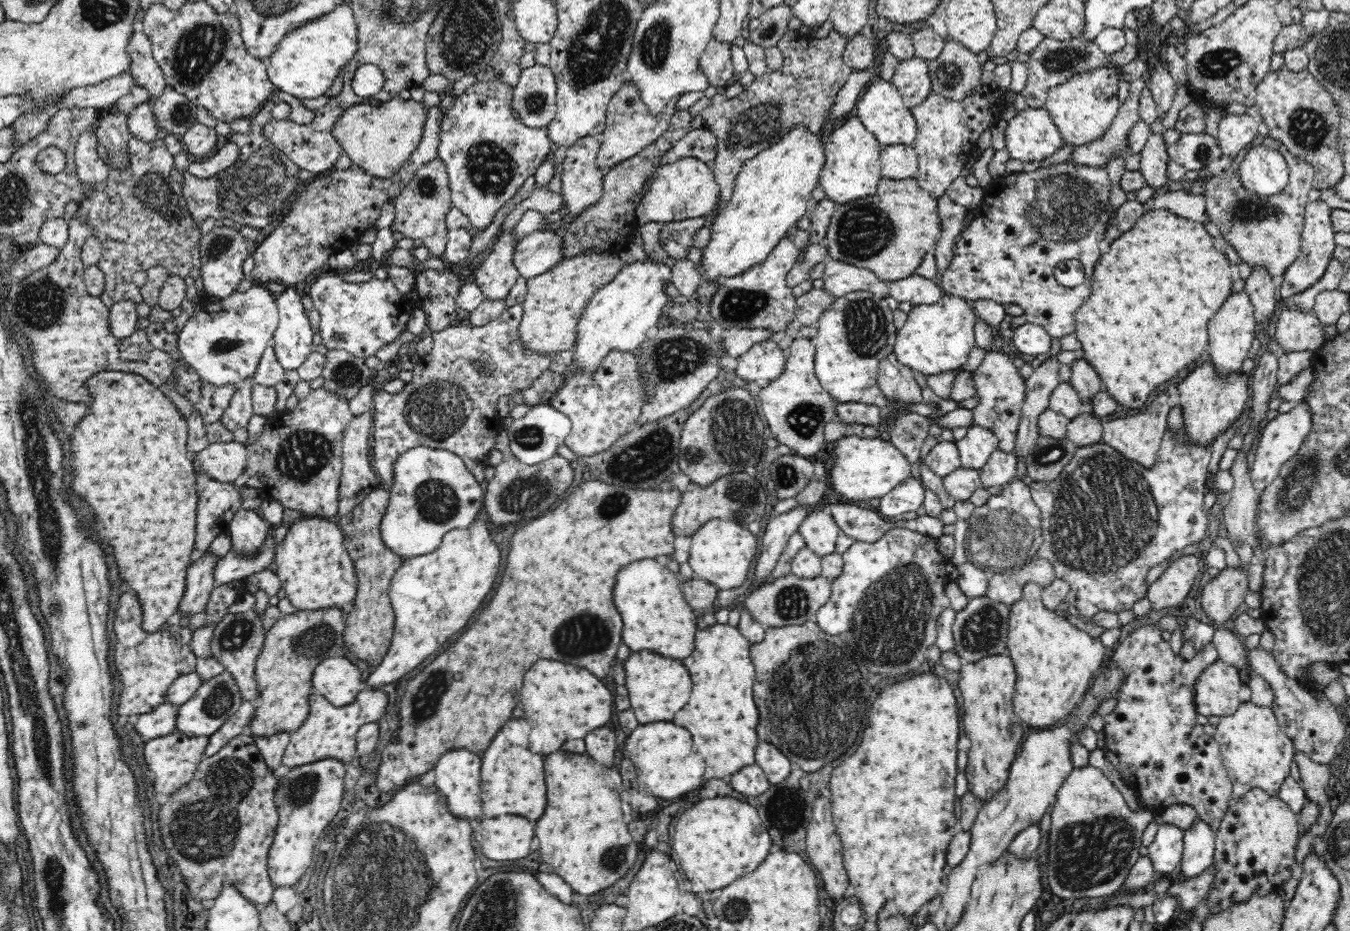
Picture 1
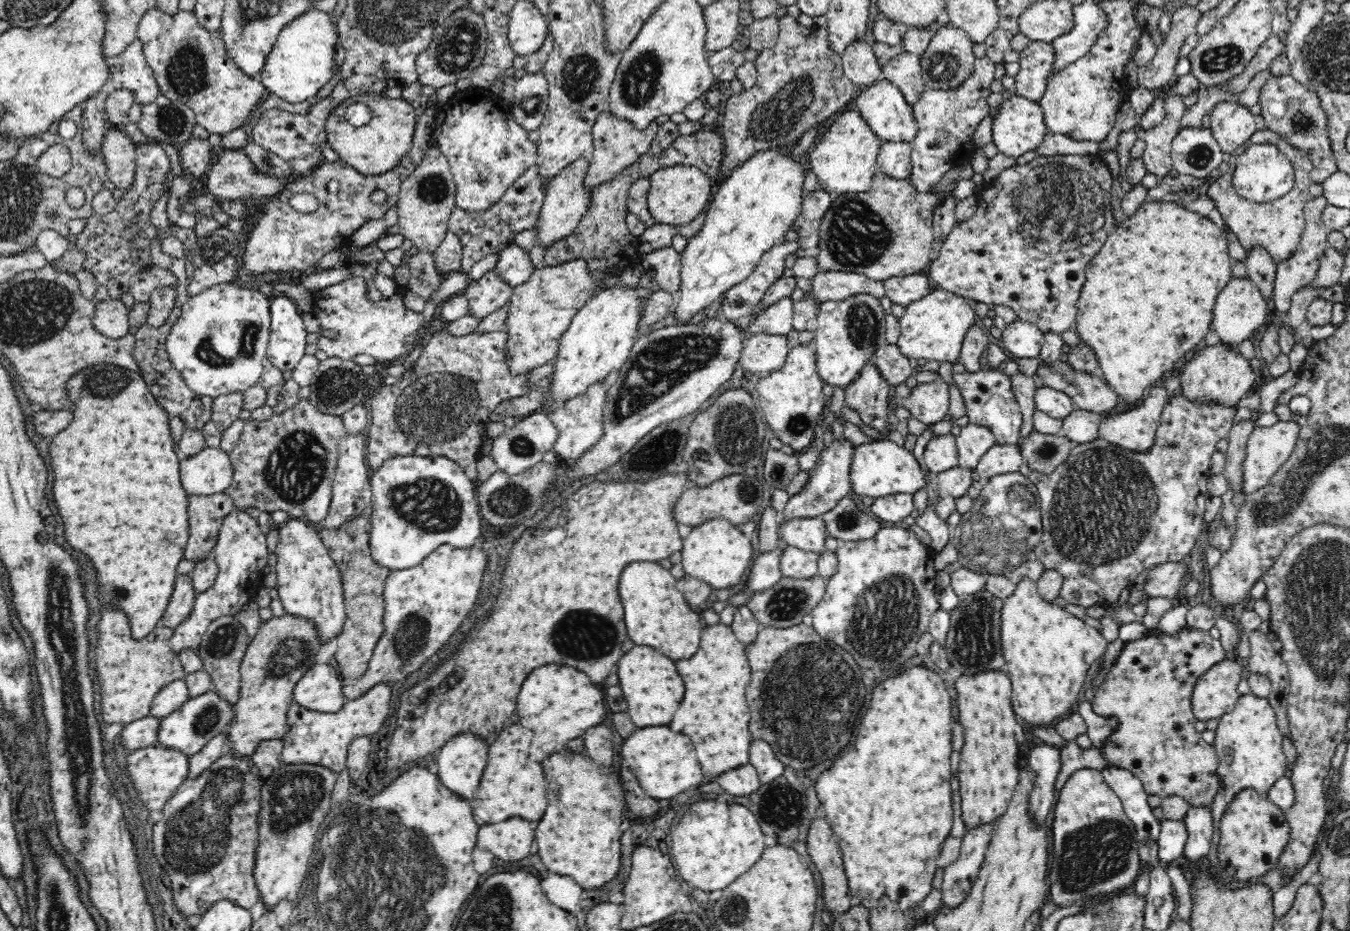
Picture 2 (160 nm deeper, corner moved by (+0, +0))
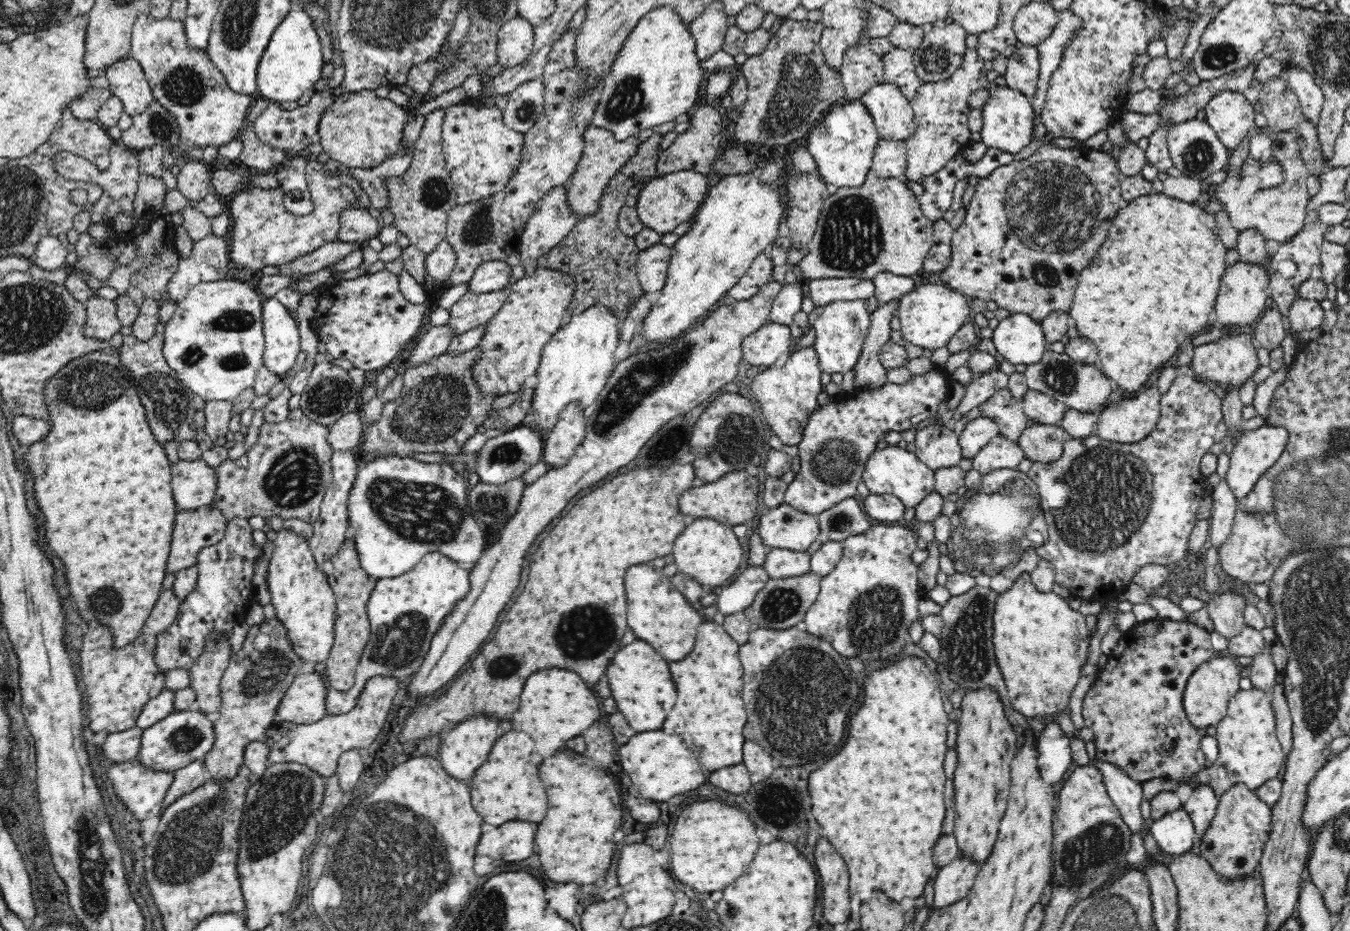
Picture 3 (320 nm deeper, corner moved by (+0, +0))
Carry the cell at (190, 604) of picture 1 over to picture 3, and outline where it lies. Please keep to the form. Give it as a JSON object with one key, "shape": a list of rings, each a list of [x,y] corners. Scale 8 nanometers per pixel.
{"shape":[[[170,590],[160,593],[152,613],[144,622],[144,631],[149,634],[150,639],[173,627],[179,612],[180,602],[181,600],[176,598],[176,595]]]}

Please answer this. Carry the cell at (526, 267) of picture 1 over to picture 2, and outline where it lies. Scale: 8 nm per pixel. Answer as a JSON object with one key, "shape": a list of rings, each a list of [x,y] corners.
{"shape":[[[510,244],[499,252],[496,264],[492,268],[492,271],[496,271],[498,277],[511,287],[526,282],[533,270],[528,253],[515,244]]]}

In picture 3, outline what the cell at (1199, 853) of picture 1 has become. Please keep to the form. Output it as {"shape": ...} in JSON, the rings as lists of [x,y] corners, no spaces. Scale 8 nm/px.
{"shape":[[[1198,784],[1193,788],[1188,801],[1183,804],[1196,827],[1196,842],[1200,842],[1207,827],[1210,826],[1211,819],[1216,815],[1218,798],[1219,795],[1209,784]]]}

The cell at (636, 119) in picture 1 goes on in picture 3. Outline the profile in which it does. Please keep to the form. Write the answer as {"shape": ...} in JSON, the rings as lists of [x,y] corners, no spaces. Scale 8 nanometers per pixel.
{"shape":[[[588,125],[584,132],[585,147],[580,162],[566,184],[568,209],[570,209],[570,213],[578,215],[578,218],[589,217],[598,212],[603,189],[609,185],[612,177],[616,176],[616,173],[621,170],[629,158],[636,154],[636,150],[639,148],[638,140],[635,137],[618,142],[610,131],[594,125]]]}

